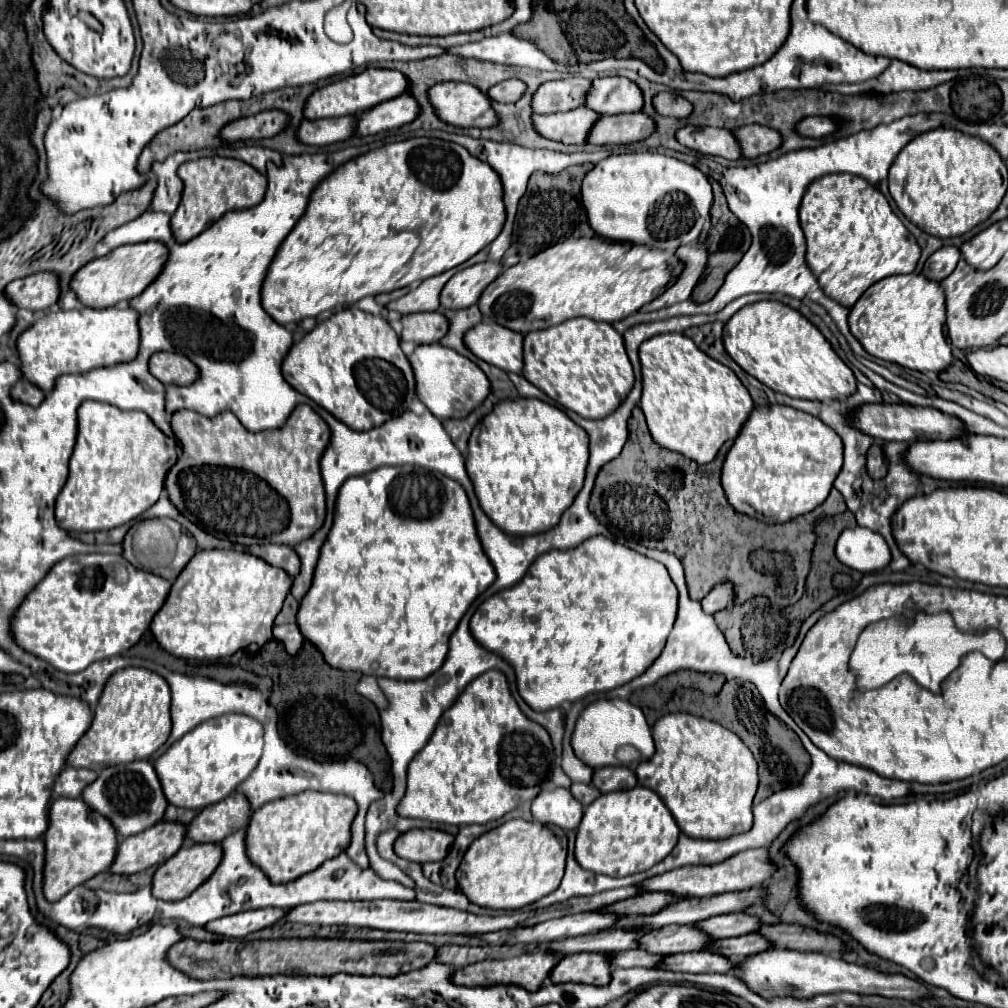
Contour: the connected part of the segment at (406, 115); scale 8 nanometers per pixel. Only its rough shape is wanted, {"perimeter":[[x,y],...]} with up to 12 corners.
{"perimeter":[[409,94],[359,116],[357,136],[395,130],[417,118]]}

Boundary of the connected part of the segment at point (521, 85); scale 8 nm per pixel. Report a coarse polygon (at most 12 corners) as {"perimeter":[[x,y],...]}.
{"perimeter":[[517,78],[493,86],[487,96],[497,102],[517,102],[527,90]]}

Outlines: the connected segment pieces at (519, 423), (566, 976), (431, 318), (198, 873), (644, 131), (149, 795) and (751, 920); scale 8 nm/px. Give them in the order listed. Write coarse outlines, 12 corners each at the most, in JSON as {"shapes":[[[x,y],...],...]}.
{"shapes":[[[537,398],[497,404],[465,462],[497,528],[547,532],[589,436]],[[601,952],[565,956],[553,982],[607,984],[611,956]],[[441,312],[403,316],[401,340],[439,342],[449,332]],[[187,844],[157,868],[153,896],[191,896],[223,860],[221,844]],[[645,112],[601,116],[589,144],[631,144],[649,138]],[[147,760],[103,768],[83,800],[121,838],[169,806]],[[723,914],[697,926],[715,938],[753,934],[763,922],[757,916]]]}

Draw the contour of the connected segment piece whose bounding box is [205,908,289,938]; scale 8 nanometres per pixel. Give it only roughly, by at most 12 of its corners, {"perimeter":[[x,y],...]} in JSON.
{"perimeter":[[285,908],[247,910],[209,922],[209,932],[243,938],[277,924]]}

